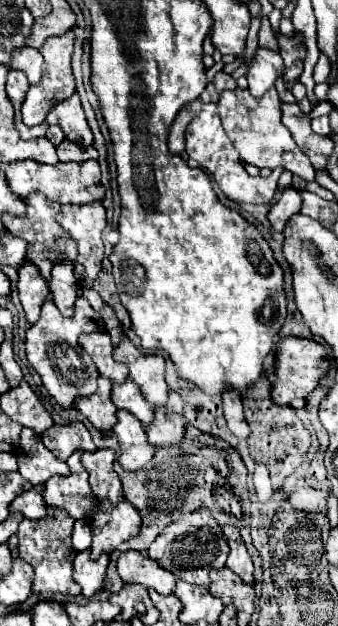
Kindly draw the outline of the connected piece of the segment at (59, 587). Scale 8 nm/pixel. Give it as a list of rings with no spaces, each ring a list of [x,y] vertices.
[[[47,507],[47,517],[41,521],[29,521],[23,519],[19,525],[19,559],[27,561],[35,569],[35,581],[33,581],[33,593],[45,595],[45,593],[61,593],[61,595],[79,595],[79,585],[73,581],[73,559],[77,551],[71,545],[71,529],[75,519],[67,515],[67,511],[59,507]]]

